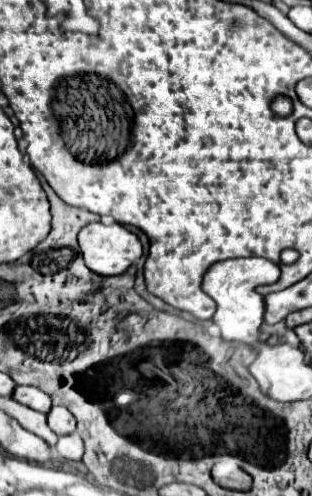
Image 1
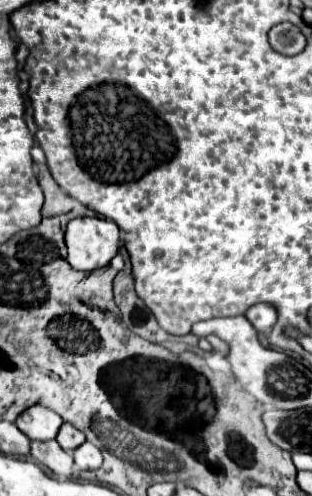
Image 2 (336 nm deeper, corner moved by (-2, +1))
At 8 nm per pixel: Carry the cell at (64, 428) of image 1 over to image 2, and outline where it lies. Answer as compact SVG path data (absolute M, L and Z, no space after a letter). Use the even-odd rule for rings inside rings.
M64 422L62 424L62 428L60 428L60 432L58 432L58 436L56 436L56 440L58 440L58 444L64 448L64 450L74 450L74 448L78 448L80 444L84 444L84 434L78 430L78 428L74 428L72 424L68 424L68 422Z

